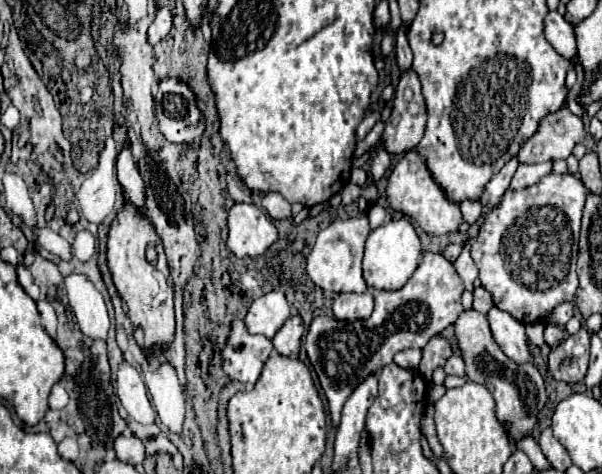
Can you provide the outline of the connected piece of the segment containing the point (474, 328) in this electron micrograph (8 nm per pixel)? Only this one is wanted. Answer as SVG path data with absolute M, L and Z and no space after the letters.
M465 309L457 321L455 321L455 335L457 343L463 351L463 359L467 365L467 377L479 385L485 385L491 395L495 397L495 415L497 419L507 427L509 439L513 443L521 441L523 437L531 435L537 425L537 415L543 409L547 395L545 395L545 383L539 375L537 367L533 363L525 363L525 371L521 371L521 365L511 361L491 339L491 331L487 327L487 317L475 309Z

